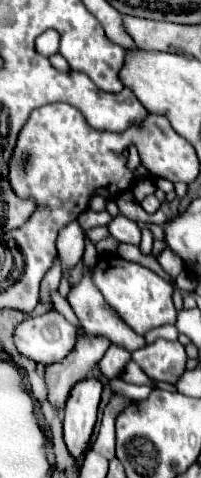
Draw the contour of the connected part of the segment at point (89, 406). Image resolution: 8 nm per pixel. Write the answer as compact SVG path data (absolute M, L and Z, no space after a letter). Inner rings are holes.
M83 380L75 384L71 396L65 406L63 428L65 428L65 444L75 462L83 462L89 450L89 440L97 420L97 406L101 400L101 382L99 380Z

